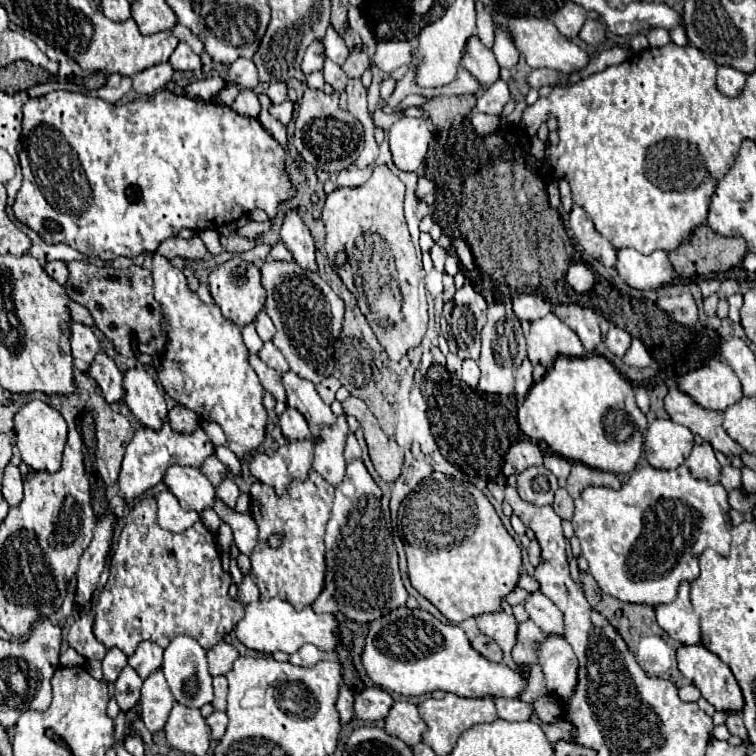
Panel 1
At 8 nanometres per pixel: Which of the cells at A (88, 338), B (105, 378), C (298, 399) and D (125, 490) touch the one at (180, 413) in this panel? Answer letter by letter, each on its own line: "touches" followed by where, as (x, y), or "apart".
A: apart
B: apart
C: apart
D: touches (179, 431)

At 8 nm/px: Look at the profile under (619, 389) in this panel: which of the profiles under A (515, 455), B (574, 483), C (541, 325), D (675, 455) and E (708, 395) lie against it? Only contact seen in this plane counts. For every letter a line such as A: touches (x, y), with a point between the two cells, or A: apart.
A: touches (529, 439)
B: touches (596, 468)
C: touches (565, 356)
D: touches (644, 436)
E: apart

